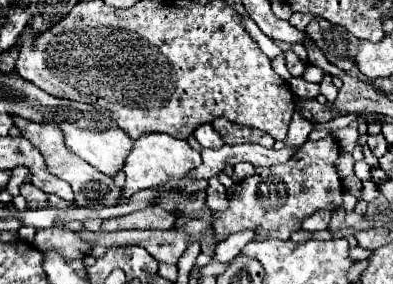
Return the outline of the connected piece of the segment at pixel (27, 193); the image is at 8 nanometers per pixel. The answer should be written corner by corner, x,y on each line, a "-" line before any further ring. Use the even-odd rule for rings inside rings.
26,184
26,186
22,186
22,188
20,188
20,194
26,198
28,208
44,208
44,206
48,206
46,194
44,194
42,190
38,190
36,186

